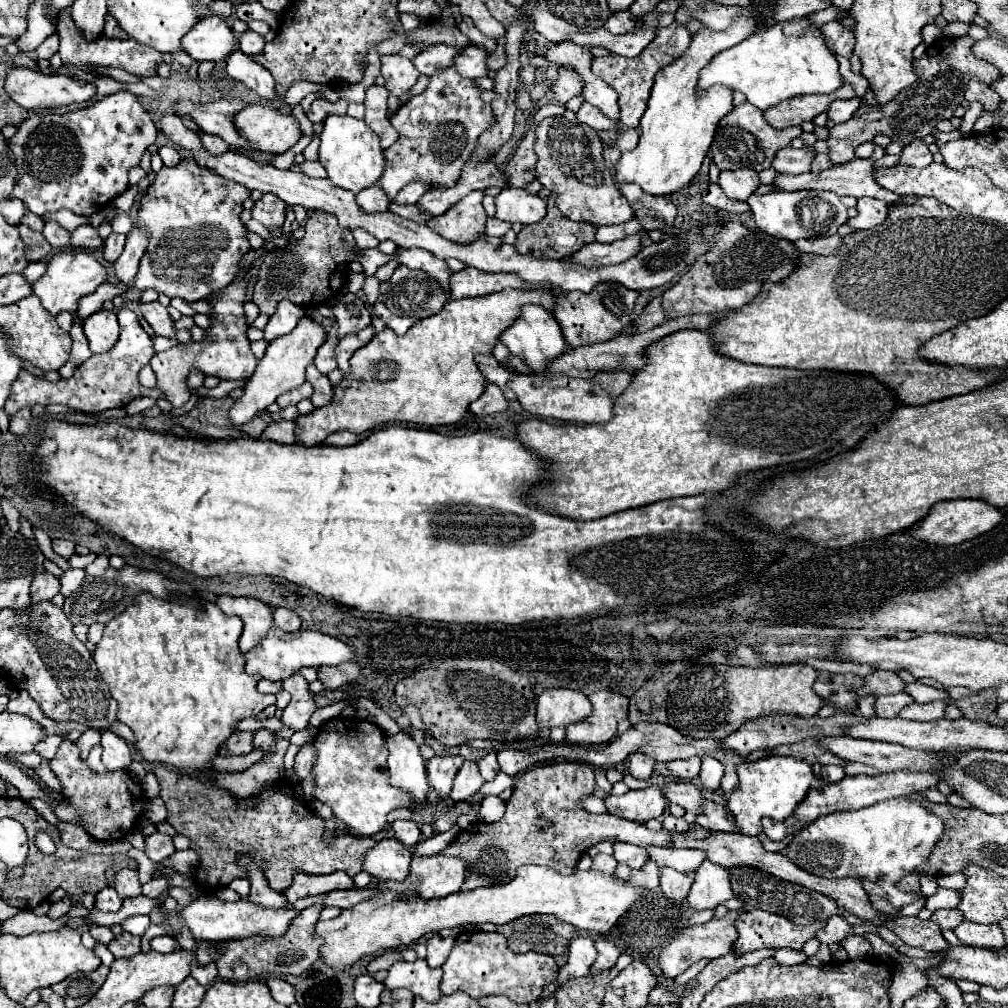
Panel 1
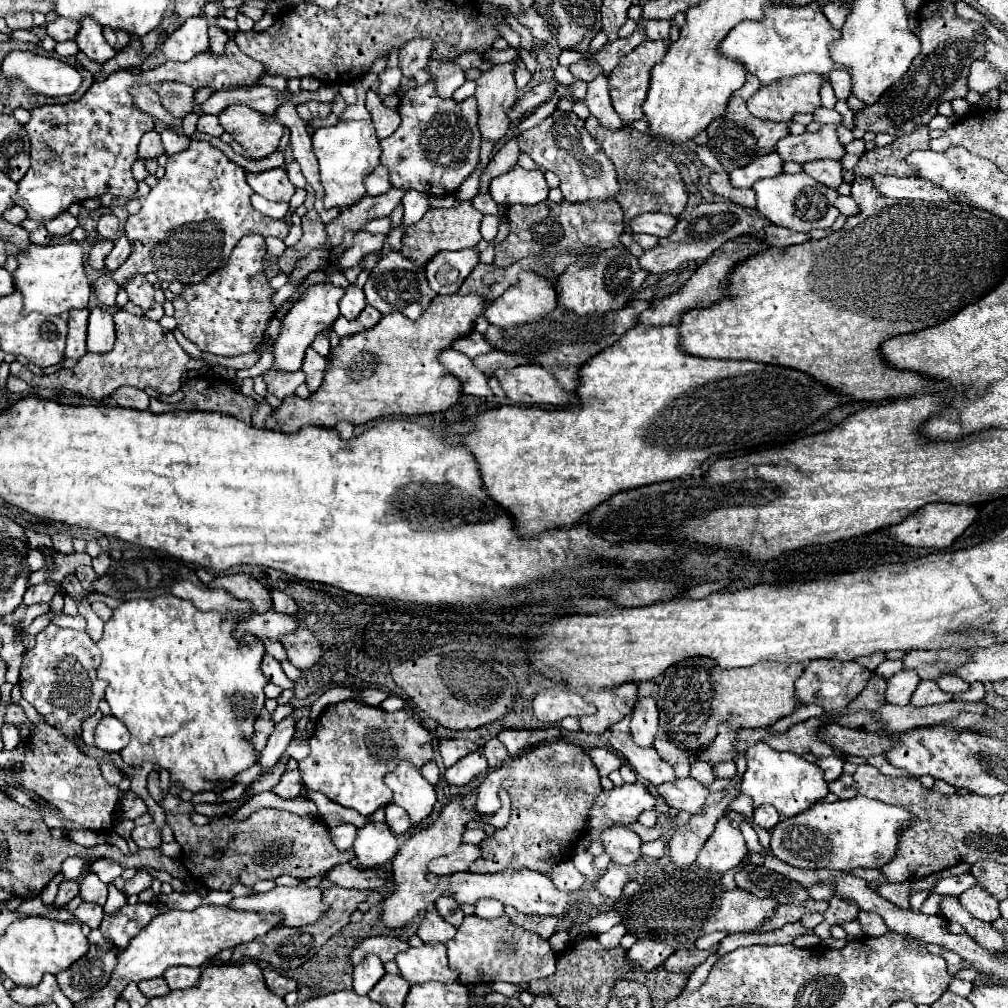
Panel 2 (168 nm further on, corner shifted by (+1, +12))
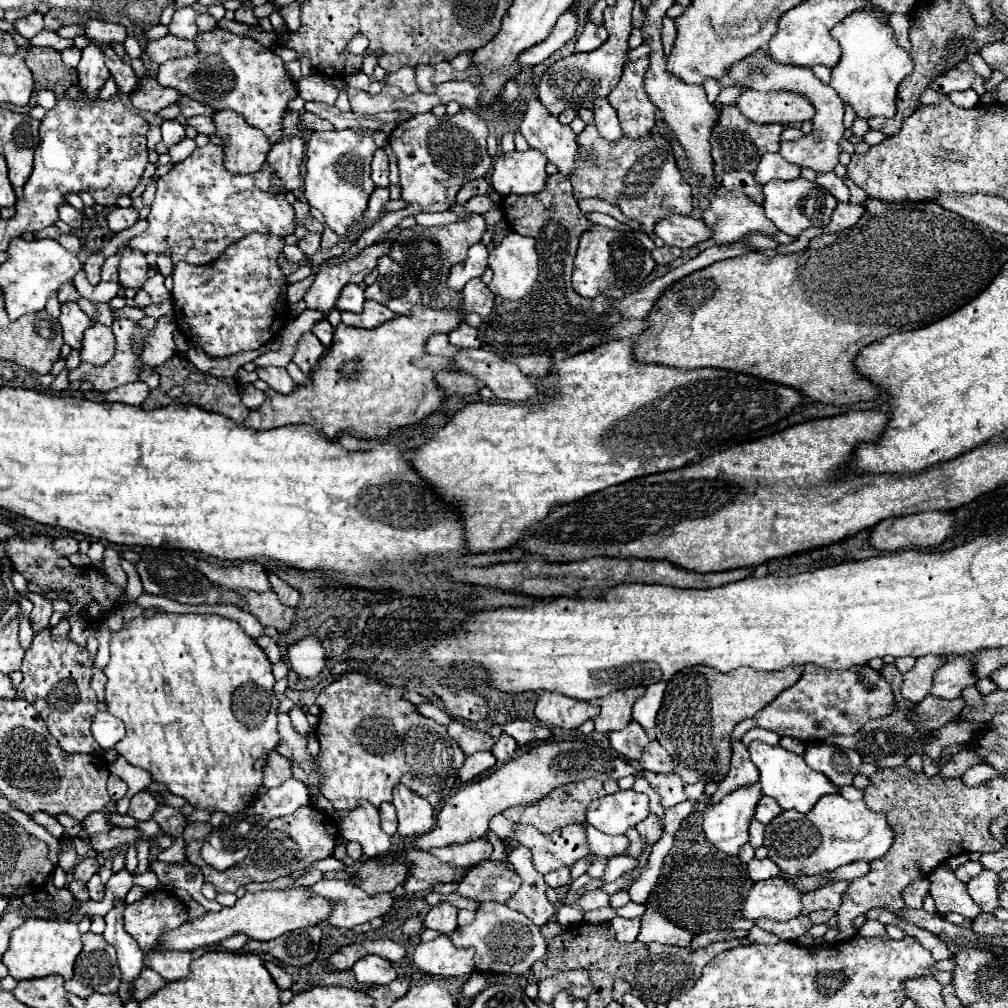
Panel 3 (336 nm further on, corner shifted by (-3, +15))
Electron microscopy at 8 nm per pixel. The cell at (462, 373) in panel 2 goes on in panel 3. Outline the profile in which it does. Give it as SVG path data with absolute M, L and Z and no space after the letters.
M434 334L434 336L430 336L428 342L426 342L426 352L432 354L432 356L444 356L444 358L452 360L452 358L456 358L456 354L460 352L460 348L452 346L452 344L448 342L448 336L446 336L446 334Z

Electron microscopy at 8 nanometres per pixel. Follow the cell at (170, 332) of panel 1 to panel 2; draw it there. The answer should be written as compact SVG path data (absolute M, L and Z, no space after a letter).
M136 275L128 279L128 283L122 283L122 289L128 293L130 301L140 309L146 311L154 305L154 285L144 275Z

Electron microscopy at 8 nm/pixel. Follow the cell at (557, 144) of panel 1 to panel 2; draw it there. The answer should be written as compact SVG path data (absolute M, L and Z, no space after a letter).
M556 109L554 115L546 117L536 127L518 135L518 141L520 149L528 153L540 169L558 175L560 191L570 203L614 197L620 189L616 181L614 163L604 155L602 147L584 129L584 121L578 119L574 113L562 113Z

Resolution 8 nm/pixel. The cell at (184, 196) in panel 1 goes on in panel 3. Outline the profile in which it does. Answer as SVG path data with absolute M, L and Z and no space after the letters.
M206 144L202 148L196 148L184 162L174 164L174 168L160 176L156 182L156 198L150 206L148 214L148 228L130 240L132 250L140 250L144 254L156 252L156 254L168 254L174 264L188 262L188 264L212 264L220 258L220 254L240 238L260 232L260 234L276 234L276 236L288 236L294 234L296 222L294 222L294 208L286 202L284 194L270 194L270 168L264 164L254 174L234 174L226 170L224 166L224 148L216 144Z

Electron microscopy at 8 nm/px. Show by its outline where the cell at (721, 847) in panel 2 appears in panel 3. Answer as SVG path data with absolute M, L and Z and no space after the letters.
M758 784L744 786L724 796L720 804L708 808L702 822L708 844L728 856L738 856L748 842L748 824L760 796Z

